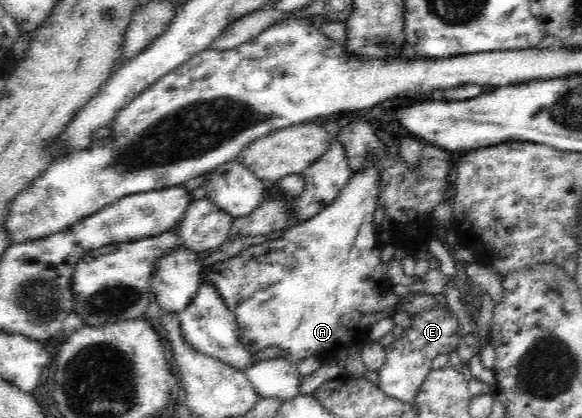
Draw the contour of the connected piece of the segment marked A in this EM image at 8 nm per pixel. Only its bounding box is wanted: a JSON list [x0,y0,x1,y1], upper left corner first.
[204,158,441,362]

